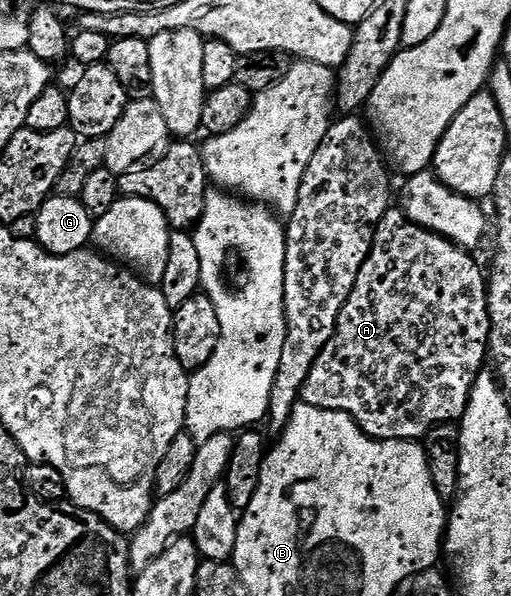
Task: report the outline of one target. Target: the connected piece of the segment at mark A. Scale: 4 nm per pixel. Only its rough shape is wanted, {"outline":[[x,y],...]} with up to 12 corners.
{"outline":[[380,226],[308,399],[387,439],[463,427],[490,275]]}

